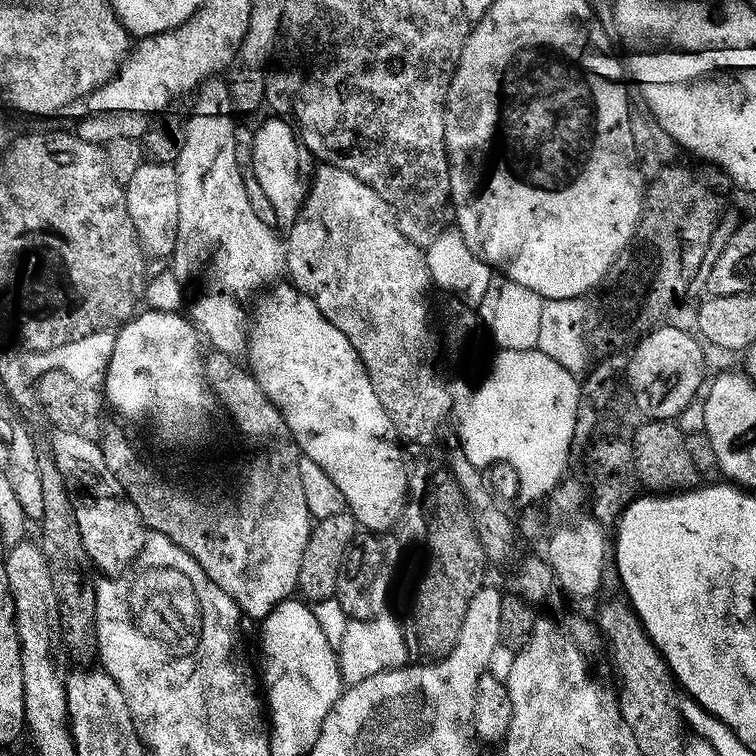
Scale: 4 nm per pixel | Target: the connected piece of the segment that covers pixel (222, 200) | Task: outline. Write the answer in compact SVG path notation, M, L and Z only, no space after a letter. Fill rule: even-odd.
M209 78L196 89L196 105L192 108L192 117L187 117L184 125L184 145L175 163L178 174L178 242L170 257L170 270L190 293L191 300L193 296L190 320L202 333L203 339L208 339L215 351L236 358L248 347L250 301L285 275L286 248L281 237L280 240L276 237L277 229L260 221L250 206L250 198L246 198L238 158L234 158L234 134L238 124L232 121L232 89L227 79L220 79L224 78Z

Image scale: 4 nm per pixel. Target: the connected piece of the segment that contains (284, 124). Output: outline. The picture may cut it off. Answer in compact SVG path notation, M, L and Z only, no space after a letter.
M271 119L260 129L255 129L252 138L252 161L254 174L258 174L262 190L266 190L266 198L270 198L270 203L274 205L276 228L287 230L294 226L300 208L308 197L308 185L312 183L314 171L314 157L287 119Z

